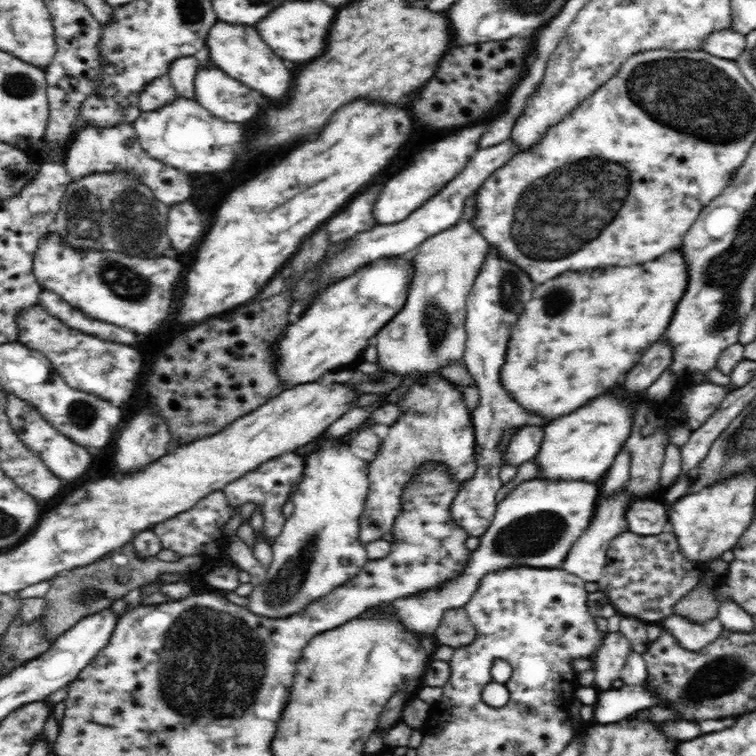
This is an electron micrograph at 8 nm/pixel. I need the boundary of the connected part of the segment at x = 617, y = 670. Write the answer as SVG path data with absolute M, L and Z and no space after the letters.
M620 631L612 632L596 654L595 679L593 686L598 691L612 689L612 682L620 678L626 657L632 652L630 642Z

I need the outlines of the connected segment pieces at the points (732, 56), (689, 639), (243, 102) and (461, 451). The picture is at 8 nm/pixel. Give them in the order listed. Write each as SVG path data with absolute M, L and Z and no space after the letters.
M732 28L712 31L703 40L701 49L712 56L735 61L745 49L745 35Z
M676 614L661 619L659 625L668 630L682 649L690 652L702 651L715 642L724 630L718 618L698 624Z
M210 65L198 69L194 90L198 104L226 122L246 122L260 110L252 88L218 67Z
M440 379L416 382L396 405L402 414L388 427L378 456L367 467L369 489L359 518L359 539L364 545L384 540L386 534L392 533L392 526L402 512L402 492L412 482L416 470L422 468L420 464L446 464L451 476L461 482L476 472L471 410L465 405L458 384Z

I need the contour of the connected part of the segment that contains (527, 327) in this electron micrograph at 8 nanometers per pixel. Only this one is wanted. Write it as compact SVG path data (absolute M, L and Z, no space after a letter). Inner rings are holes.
M681 250L662 254L662 258L634 264L624 268L604 268L604 270L584 270L560 274L552 282L535 285L532 298L525 304L525 309L517 318L512 329L512 338L508 341L504 364L500 370L500 382L510 396L528 412L546 416L546 420L558 420L592 398L606 394L614 388L622 376L640 362L646 348L660 340L668 322L672 320L676 303L687 287L688 273ZM602 322L614 322L614 328L598 328Z

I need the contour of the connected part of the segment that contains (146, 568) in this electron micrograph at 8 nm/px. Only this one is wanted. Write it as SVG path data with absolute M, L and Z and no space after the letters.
M133 543L121 546L117 552L108 554L91 565L80 566L56 576L51 583L51 588L44 596L47 608L44 610L43 619L46 620L46 629L54 639L58 639L63 632L70 630L79 620L93 613L110 608L116 600L128 595L128 592L138 587L154 583L160 574L166 572L182 572L194 575L207 571L204 558L201 556L186 556L174 562L162 561L157 557L142 557L137 554Z

